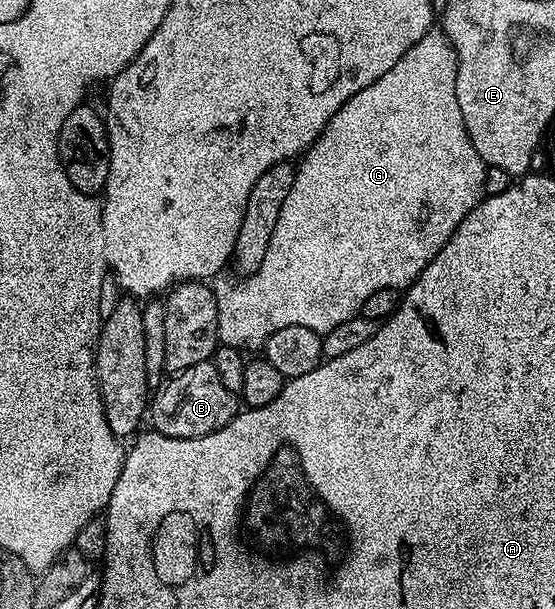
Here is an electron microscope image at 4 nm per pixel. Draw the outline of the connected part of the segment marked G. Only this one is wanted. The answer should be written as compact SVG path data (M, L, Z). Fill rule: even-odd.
M432 27L418 40L411 49L401 57L376 83L364 87L364 91L356 91L332 119L324 127L324 131L304 156L297 162L294 182L288 191L288 199L284 199L284 207L280 211L280 219L276 219L276 231L272 231L272 243L268 243L268 255L264 255L264 263L260 263L257 271L245 279L238 279L233 285L230 281L218 279L213 282L214 298L218 304L218 340L228 347L236 347L243 351L261 350L266 340L280 327L308 327L308 331L326 334L347 319L359 316L364 307L364 299L369 299L376 291L385 289L405 290L432 263L432 259L448 243L448 239L460 227L460 223L483 199L486 193L484 175L486 162L480 159L476 147L472 147L472 139L468 135L468 127L464 115L460 111L460 103L456 99L456 75L458 60L452 43L441 28Z

